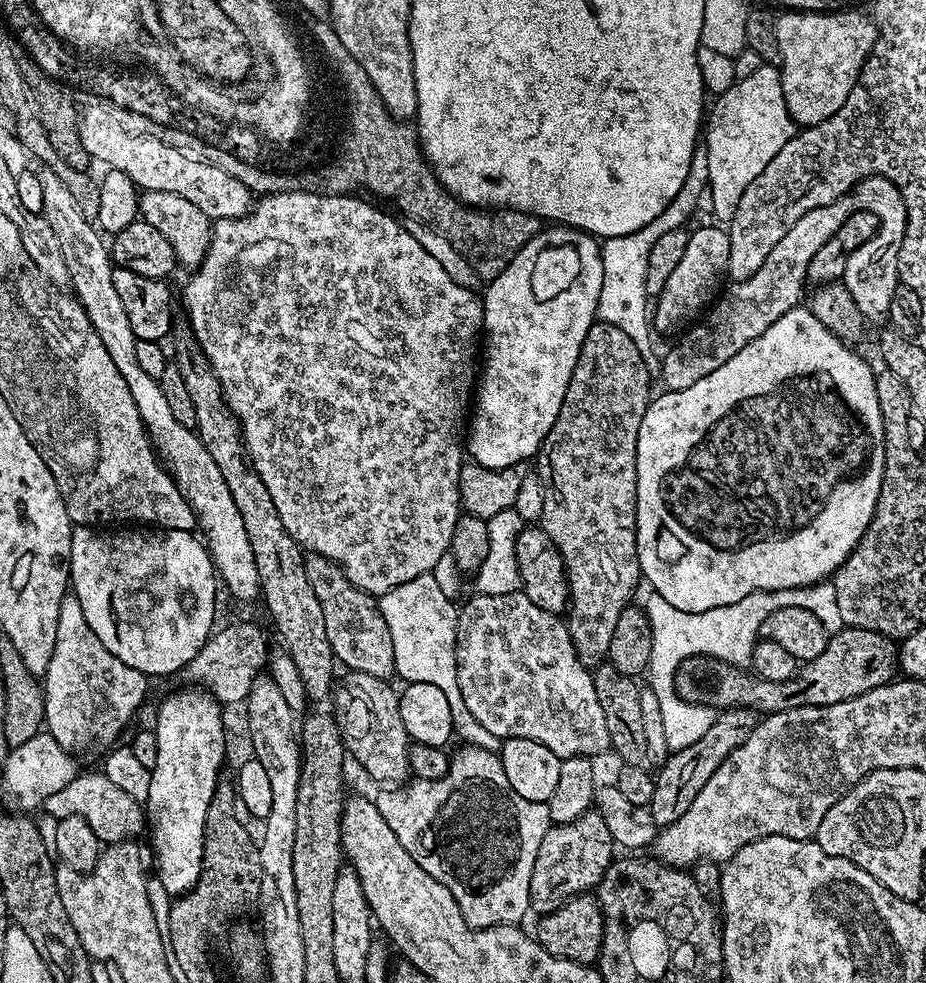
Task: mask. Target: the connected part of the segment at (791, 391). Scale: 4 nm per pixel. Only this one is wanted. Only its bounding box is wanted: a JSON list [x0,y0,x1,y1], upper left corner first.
[636,306,884,612]

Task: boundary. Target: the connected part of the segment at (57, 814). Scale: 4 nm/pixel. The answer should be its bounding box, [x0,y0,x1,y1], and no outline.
[42,770,146,846]

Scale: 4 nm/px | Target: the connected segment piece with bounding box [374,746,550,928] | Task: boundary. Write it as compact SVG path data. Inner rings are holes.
M460 746L456 753L451 753L448 773L442 778L413 779L403 786L380 791L384 792L374 796L374 802L378 806L378 814L386 818L386 826L398 834L398 842L402 842L408 852L424 852L422 863L426 874L445 884L450 894L454 894L458 906L470 914L471 927L519 925L520 919L529 915L530 874L534 870L534 858L538 858L538 846L542 846L542 838L550 827L548 806L547 803L527 801L515 793L497 753L487 752L484 748Z

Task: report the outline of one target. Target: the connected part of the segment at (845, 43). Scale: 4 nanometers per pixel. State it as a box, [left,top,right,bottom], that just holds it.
[776,12,876,126]

